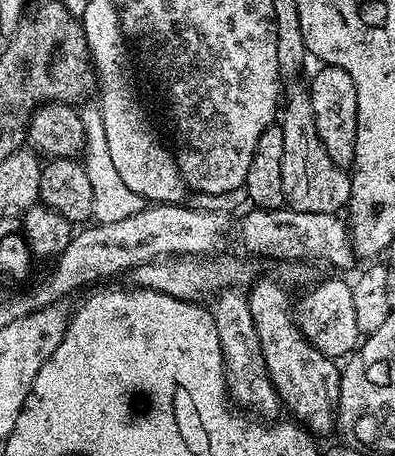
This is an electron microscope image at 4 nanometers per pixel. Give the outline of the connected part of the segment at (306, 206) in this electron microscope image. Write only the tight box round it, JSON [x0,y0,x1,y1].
[280,86,350,214]

